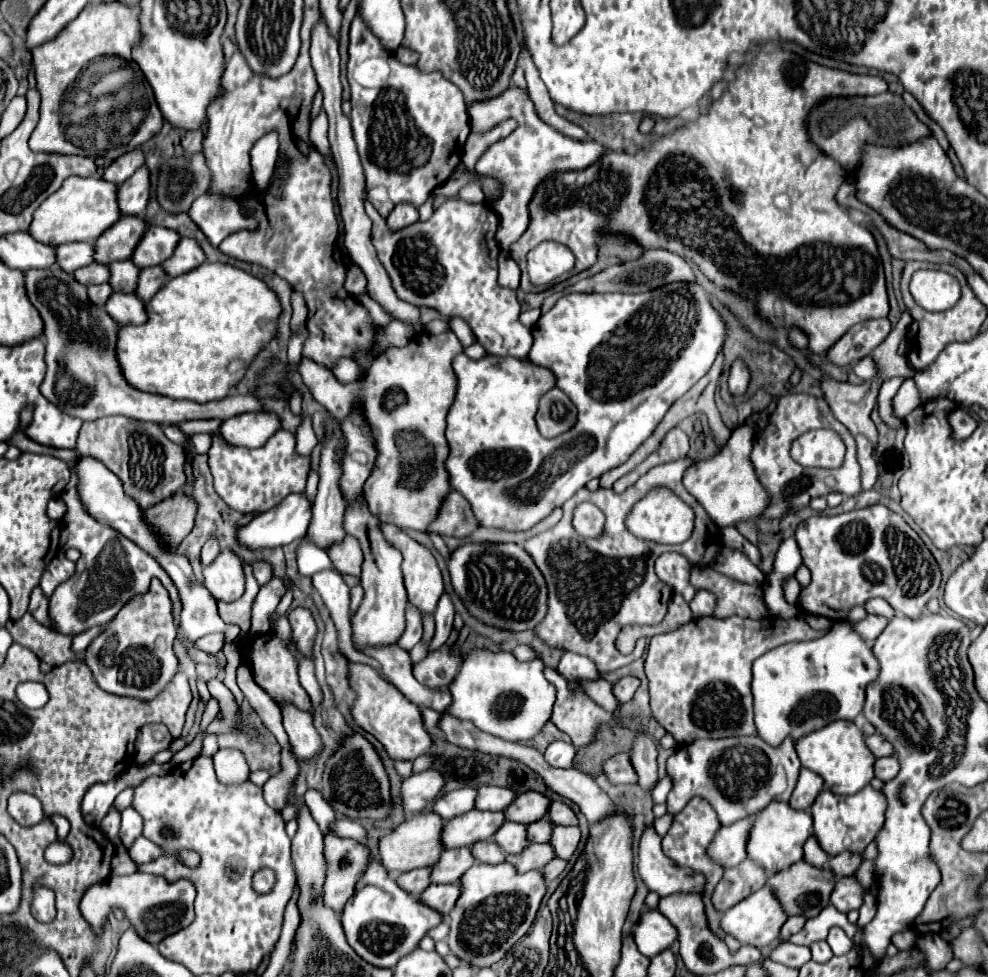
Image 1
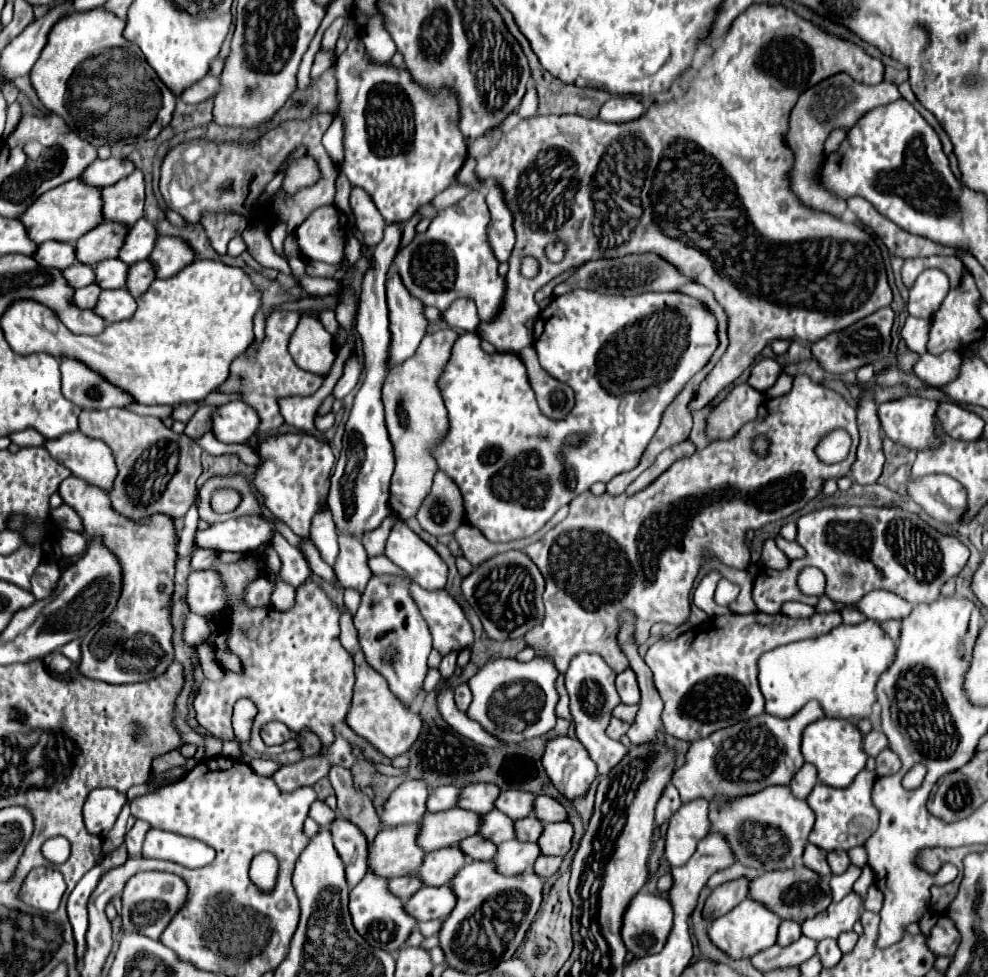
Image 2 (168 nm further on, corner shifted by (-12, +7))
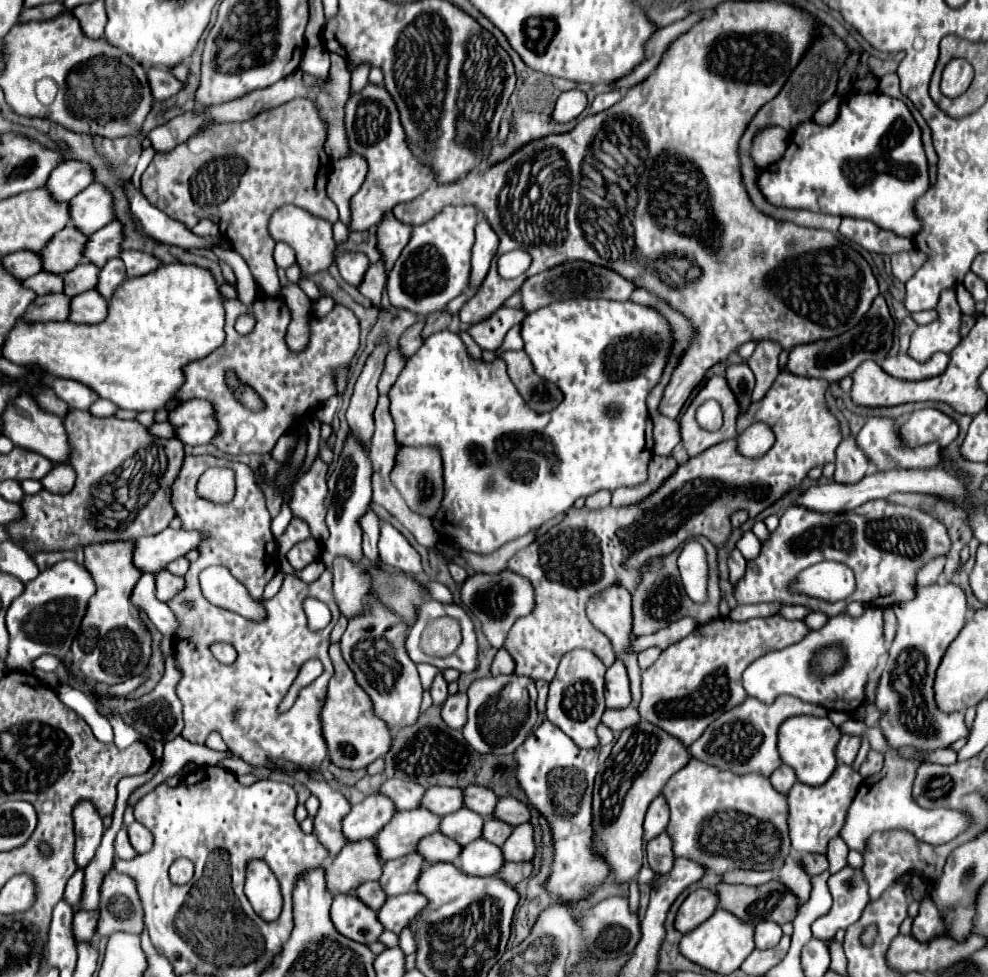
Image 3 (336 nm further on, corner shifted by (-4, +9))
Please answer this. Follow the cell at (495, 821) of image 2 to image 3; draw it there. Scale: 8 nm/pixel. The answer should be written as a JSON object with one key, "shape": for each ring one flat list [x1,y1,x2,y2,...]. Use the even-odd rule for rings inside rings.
{"shape":[[464,807,452,815,442,817,440,833,448,835,450,839,456,839,460,845,468,845,468,843,480,839,482,827,484,827,484,819]]}

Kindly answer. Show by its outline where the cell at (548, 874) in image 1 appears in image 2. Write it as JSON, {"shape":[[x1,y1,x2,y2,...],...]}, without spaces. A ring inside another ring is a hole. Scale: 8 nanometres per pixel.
{"shape":[[538,857,538,859,536,859,536,865,534,865,532,869,534,869,534,873,536,873,538,877,548,879,548,877,552,877,552,875,558,871,560,863,562,863,560,857]]}

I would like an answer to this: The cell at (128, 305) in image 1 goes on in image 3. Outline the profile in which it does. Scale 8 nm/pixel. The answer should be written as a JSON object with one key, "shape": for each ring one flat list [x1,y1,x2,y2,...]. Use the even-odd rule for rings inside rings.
{"shape":[[84,291,72,299,72,315,68,317,74,323,100,323,108,315,108,299,100,291]]}

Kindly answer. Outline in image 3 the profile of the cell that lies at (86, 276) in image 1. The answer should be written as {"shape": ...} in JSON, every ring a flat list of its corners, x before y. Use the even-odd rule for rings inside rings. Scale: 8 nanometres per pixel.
{"shape":[[40,271,40,275,32,275,32,279,26,279,24,285,34,289,38,295,60,293,60,291,64,291,64,277,58,273]]}

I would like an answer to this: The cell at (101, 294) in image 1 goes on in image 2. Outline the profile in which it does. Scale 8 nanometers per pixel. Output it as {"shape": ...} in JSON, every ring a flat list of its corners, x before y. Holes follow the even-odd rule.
{"shape":[[96,283,88,285,88,287,82,287,82,289,76,289,74,291,74,297,72,297,72,303,78,307,78,309,92,309,98,301,98,295,100,295,100,287]]}

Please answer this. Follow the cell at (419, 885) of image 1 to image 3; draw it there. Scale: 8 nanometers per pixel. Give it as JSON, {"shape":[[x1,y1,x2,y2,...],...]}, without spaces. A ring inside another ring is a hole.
{"shape":[[378,881,362,883,354,893,360,899,364,899,364,903,368,903,368,907,372,907,372,909,380,909,384,905,384,901,388,899,388,895,384,893,384,889,382,889,382,885]]}

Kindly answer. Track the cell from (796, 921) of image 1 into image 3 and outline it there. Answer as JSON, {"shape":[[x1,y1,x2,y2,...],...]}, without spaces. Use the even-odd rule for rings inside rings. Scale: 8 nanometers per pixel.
{"shape":[[758,923,756,925,756,947,770,949,782,939,782,927,776,923]]}

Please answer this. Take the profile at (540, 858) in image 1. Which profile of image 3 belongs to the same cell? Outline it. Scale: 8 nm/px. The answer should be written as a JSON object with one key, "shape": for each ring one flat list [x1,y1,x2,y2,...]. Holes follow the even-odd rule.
{"shape":[[476,839,476,843,470,843,464,847,458,859,458,867,468,875,498,875,504,867,504,853,498,845,488,843,486,839]]}

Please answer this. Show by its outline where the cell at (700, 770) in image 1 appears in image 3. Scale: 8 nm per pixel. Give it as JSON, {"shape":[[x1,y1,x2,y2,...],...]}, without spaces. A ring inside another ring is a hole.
{"shape":[[784,695,776,699,772,705,764,705,758,699,748,697,742,707,736,707,720,719,716,719,708,729,702,733,700,739,696,739,690,745,690,755,694,759,700,759,712,767,718,767,722,771,732,771,736,775,744,773,762,773,764,777,770,777,780,765,780,753,778,753,778,729,780,725,796,715,814,715,814,717,824,717,828,711,820,705,806,703,798,697]]}

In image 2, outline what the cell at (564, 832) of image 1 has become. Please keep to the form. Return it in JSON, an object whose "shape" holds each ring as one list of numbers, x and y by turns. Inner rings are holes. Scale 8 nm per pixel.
{"shape":[[562,821,562,823,546,823,540,839,536,841,540,845,542,855,552,855,552,857,564,857,570,849,570,839,572,839,572,825]]}

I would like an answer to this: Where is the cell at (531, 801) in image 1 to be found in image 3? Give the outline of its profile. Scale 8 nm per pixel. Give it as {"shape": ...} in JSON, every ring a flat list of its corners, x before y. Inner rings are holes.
{"shape":[[468,787,464,789,464,797,466,797,466,807,476,811,478,815,482,815,484,819,492,819,494,811,496,811,496,803,498,803,498,795,494,795,488,787]]}

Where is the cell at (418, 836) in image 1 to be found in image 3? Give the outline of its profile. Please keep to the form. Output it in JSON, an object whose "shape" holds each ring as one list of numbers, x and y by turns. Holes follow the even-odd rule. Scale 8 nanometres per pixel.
{"shape":[[374,839,350,841,326,869,328,887,332,893,348,893,366,881,378,881,384,869,384,859,376,851]]}

